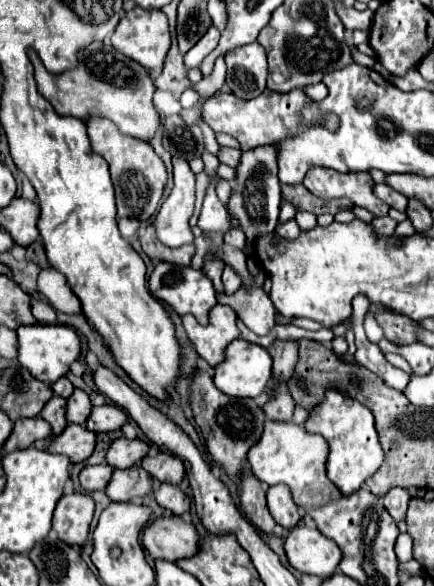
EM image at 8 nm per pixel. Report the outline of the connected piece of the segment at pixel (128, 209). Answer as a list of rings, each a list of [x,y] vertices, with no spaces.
[[[90,118],[86,126],[88,126],[88,138],[92,142],[92,150],[100,154],[110,166],[110,174],[112,174],[112,182],[116,190],[118,218],[126,216],[126,218],[136,218],[140,222],[154,218],[164,186],[166,186],[164,162],[158,158],[158,154],[152,150],[148,142],[120,134],[110,120]]]

